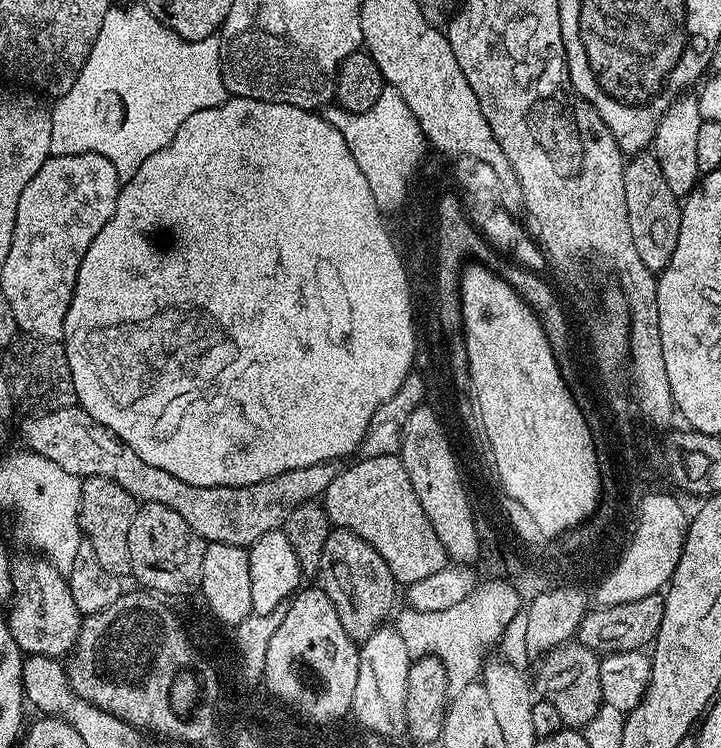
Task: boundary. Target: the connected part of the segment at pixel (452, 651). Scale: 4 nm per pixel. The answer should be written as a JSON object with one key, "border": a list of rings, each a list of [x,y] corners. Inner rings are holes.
{"border":[[[495,579],[477,583],[465,599],[448,610],[415,611],[407,607],[394,621],[411,657],[437,655],[447,659],[451,687],[461,689],[479,681],[486,663],[485,652],[501,643],[506,626],[522,610],[522,596],[513,583],[509,579]]]}

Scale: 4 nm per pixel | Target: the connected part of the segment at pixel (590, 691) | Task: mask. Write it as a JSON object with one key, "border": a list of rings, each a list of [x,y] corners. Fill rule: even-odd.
{"border":[[[569,642],[561,648],[555,648],[539,661],[540,673],[534,676],[534,684],[542,691],[543,699],[548,700],[562,714],[562,722],[569,728],[583,729],[585,724],[598,714],[604,703],[600,682],[600,660],[597,653],[579,642]]]}

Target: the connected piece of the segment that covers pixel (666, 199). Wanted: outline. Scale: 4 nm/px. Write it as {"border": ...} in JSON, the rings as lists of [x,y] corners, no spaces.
{"border":[[[636,154],[625,163],[624,189],[626,190],[626,218],[630,222],[630,238],[634,238],[634,250],[646,266],[659,274],[674,258],[674,246],[678,246],[680,229],[681,201],[670,190],[666,178],[662,175],[662,166],[658,166],[655,155]]]}

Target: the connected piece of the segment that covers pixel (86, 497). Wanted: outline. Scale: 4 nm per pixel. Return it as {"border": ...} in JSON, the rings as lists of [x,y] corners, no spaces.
{"border":[[[86,476],[80,482],[80,510],[78,519],[83,539],[90,546],[94,546],[94,555],[98,562],[110,574],[121,578],[132,576],[132,563],[130,562],[130,525],[134,522],[134,514],[138,501],[118,482],[110,482],[110,478]]]}

